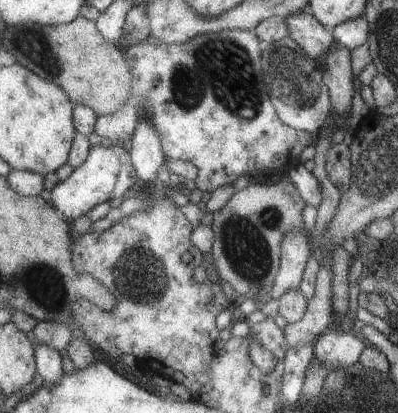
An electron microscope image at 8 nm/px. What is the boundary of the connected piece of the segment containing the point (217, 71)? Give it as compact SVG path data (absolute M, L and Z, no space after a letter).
M222 30L219 32L208 32L193 37L190 41L183 44L160 44L153 40L144 42L138 45L131 46L125 57L128 67L132 73L132 85L130 90L129 100L121 105L119 110L116 110L113 114L99 116L96 122L95 132L98 136L107 137L112 142L117 143L119 141L131 140L133 133L136 131L136 126L146 111L150 114L150 123L154 126L162 144L164 155L168 159L177 159L190 161L197 166L198 177L195 180L197 188L202 192L214 192L222 185L234 184L240 175L247 175L247 173L255 180L268 179L269 175L279 175L283 178L286 177L287 171L290 171L290 167L294 166L300 160L301 153L311 145L315 145L318 141L318 135L305 132L304 130L295 130L290 126L284 125L283 121L279 120L276 110L270 101L270 94L268 93L268 85L265 80L265 75L262 73L262 53L263 45L257 38L257 35L252 30Z

